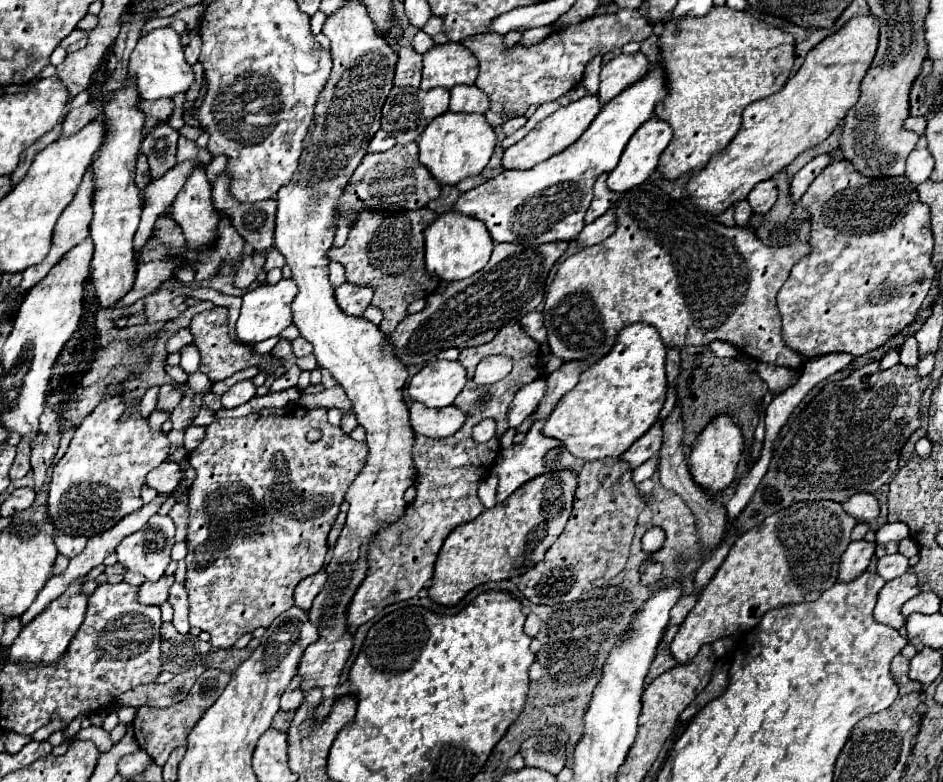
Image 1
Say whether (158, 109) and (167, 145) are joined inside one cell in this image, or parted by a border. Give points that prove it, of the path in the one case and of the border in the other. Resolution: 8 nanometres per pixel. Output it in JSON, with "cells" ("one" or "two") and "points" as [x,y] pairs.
{"cells":"two","points":[[142,139],[145,139],[159,124],[167,123]]}

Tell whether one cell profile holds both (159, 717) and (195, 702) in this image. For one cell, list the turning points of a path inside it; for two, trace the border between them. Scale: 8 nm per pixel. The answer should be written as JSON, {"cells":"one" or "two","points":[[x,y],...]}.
{"cells":"one","points":[[177,707]]}

